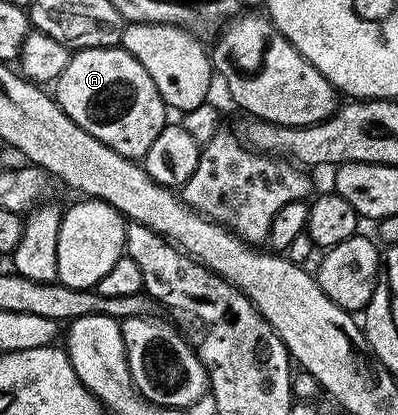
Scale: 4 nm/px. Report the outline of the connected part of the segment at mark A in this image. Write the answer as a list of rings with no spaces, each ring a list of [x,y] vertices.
[[[121,45],[73,51],[54,88],[58,106],[77,126],[125,158],[145,159],[148,148],[168,124],[168,107],[152,84],[152,76]]]

